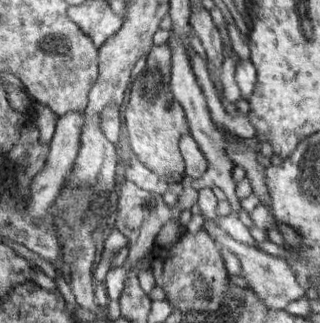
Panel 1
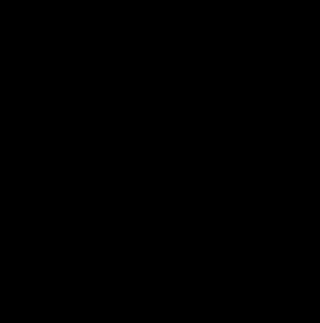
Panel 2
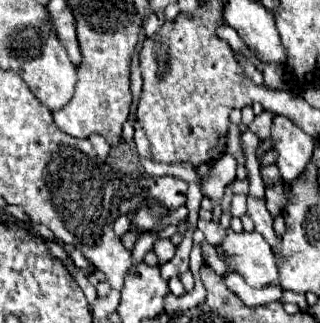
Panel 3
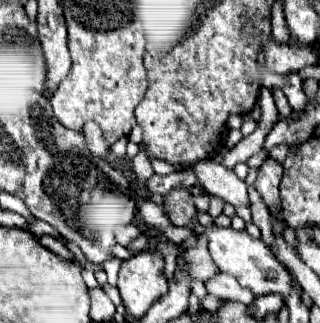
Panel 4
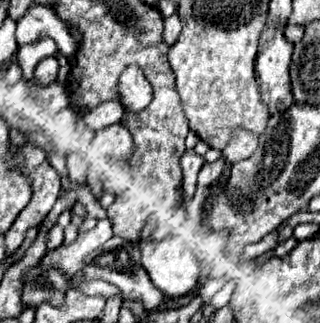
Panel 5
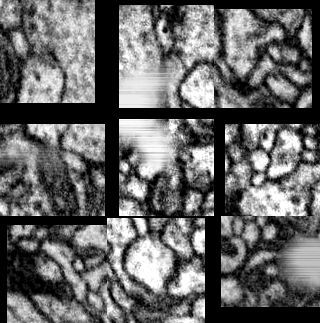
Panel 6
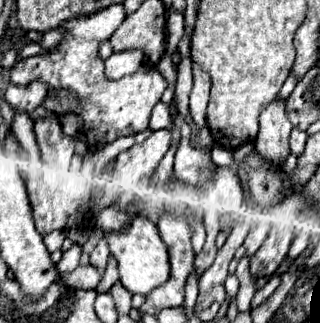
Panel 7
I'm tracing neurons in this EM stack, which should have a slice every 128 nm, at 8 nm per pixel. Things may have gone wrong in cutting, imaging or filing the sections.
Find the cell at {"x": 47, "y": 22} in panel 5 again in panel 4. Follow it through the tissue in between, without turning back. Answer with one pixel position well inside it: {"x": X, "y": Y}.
{"x": 302, "y": 19}

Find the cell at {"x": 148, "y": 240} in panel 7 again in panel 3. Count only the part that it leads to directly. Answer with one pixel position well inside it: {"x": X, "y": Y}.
{"x": 144, "y": 295}

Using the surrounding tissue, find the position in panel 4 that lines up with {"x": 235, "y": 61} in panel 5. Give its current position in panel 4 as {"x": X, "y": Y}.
{"x": 90, "y": 56}

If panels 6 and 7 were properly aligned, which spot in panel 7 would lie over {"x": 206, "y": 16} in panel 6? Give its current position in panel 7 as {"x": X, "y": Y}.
{"x": 134, "y": 19}

